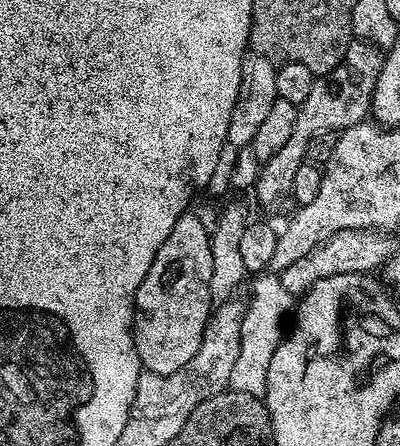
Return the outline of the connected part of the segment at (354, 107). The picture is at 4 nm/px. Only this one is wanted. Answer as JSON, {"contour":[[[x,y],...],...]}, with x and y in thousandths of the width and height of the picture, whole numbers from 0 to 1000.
{"contour":[[[885,92],[878,94],[870,119],[860,119],[860,137],[840,146],[840,155],[788,175],[770,217],[743,238],[730,303],[710,330],[683,345],[678,359],[648,372],[645,404],[635,408],[630,437],[655,455],[690,455],[710,437],[723,439],[733,424],[740,383],[768,363],[770,316],[788,298],[813,294],[853,298],[880,280],[918,274],[930,209],[940,200],[940,173],[950,173],[958,130],[958,117],[933,96]]]}

